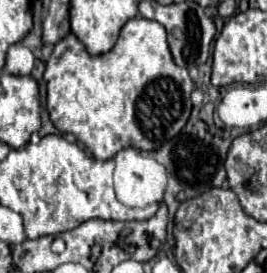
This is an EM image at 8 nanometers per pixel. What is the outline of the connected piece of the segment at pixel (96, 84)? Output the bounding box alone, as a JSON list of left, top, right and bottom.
[43,17,195,159]

